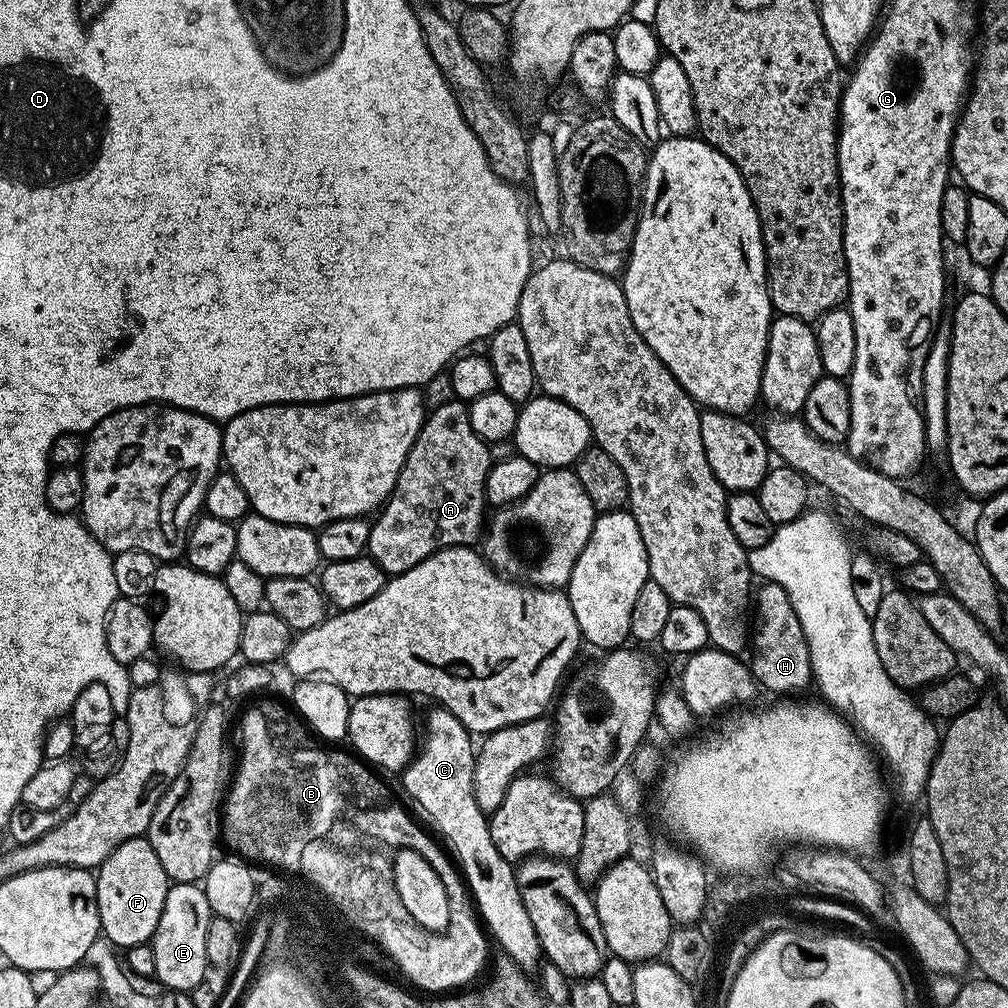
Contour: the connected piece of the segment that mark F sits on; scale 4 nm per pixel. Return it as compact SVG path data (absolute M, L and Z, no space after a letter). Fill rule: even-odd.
M144 836L122 842L103 860L95 877L102 936L120 950L149 943L158 918L162 918L162 906L170 887L166 870L162 870L162 862L154 854L154 846Z

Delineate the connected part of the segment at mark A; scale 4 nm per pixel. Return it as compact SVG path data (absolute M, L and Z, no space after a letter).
M450 400L425 415L424 424L420 427L418 438L398 474L398 482L391 496L379 509L375 517L377 520L371 521L372 529L366 552L374 562L378 562L378 566L382 566L384 573L405 572L442 548L472 546L481 539L482 529L486 524L486 474L494 463L494 456L488 452L491 452L489 445L482 438L478 438L478 434L474 434L474 426L470 426L470 414L465 401Z

